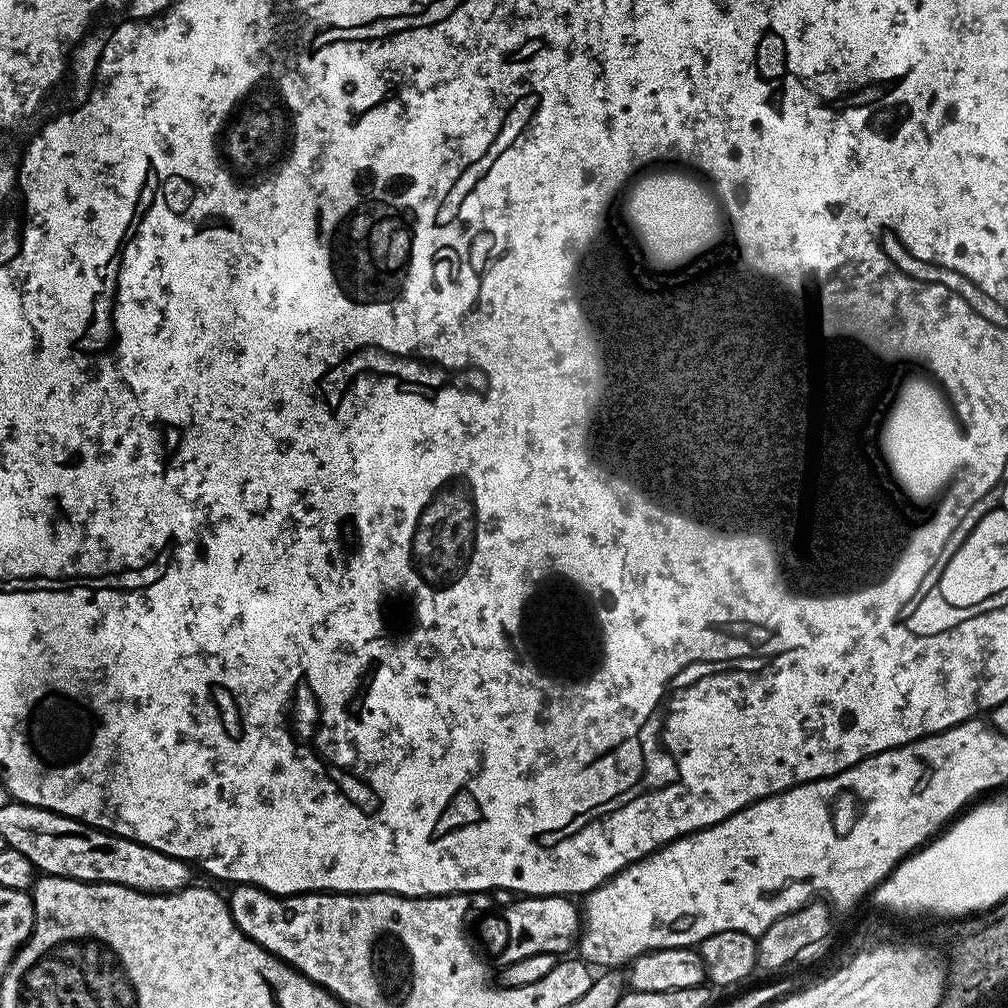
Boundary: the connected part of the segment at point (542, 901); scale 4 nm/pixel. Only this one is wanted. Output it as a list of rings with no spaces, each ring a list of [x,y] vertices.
[[[528,896],[515,900],[504,912],[508,933],[506,948],[498,957],[501,965],[513,964],[534,954],[552,954],[560,958],[577,947],[582,935],[582,908],[575,899],[567,896]]]

